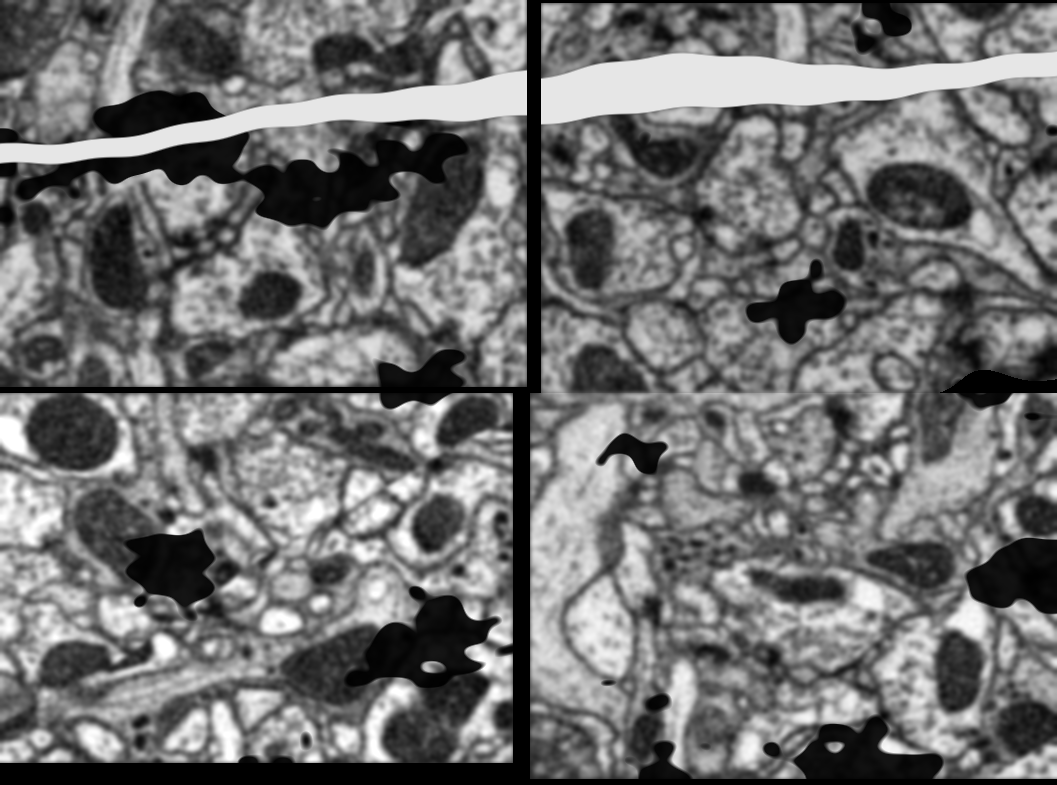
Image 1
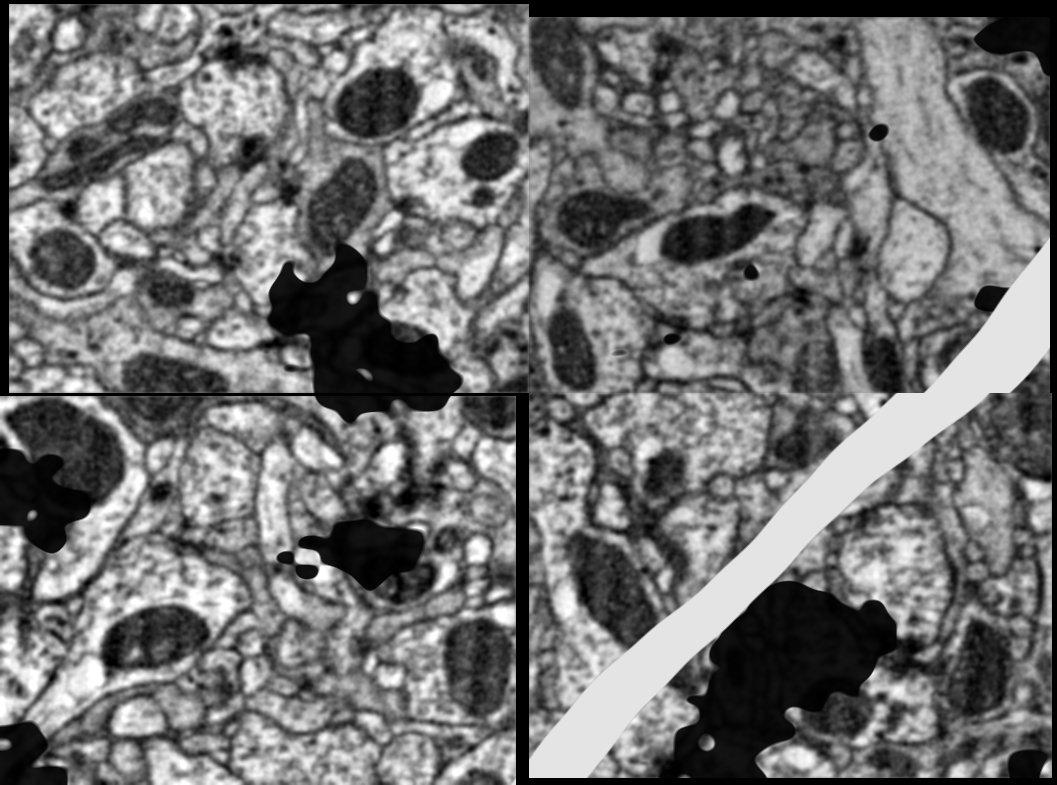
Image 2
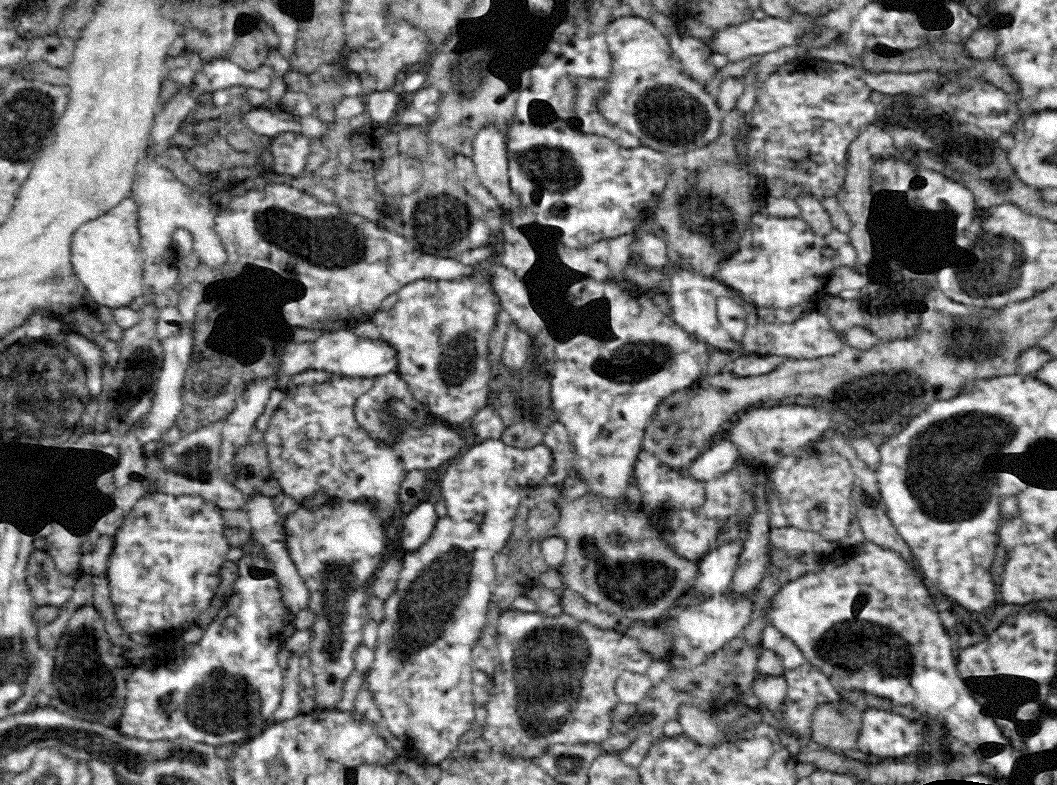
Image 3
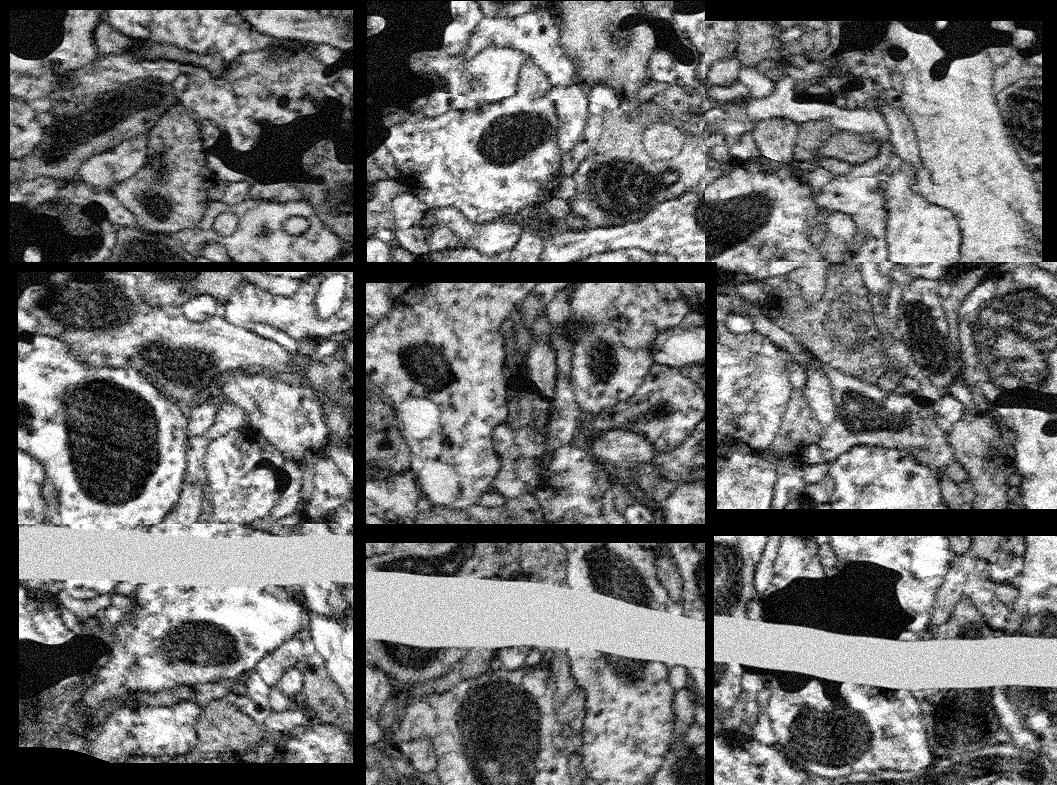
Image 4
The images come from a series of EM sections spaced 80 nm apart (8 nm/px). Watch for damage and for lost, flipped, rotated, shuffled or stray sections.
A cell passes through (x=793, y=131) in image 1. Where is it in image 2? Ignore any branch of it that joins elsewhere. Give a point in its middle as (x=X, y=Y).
(x=320, y=615)

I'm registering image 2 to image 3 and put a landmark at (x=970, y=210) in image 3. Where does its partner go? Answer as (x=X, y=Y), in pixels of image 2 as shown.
(x=83, y=203)

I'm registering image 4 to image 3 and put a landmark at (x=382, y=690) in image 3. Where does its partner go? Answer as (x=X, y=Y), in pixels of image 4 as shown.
(x=670, y=730)

